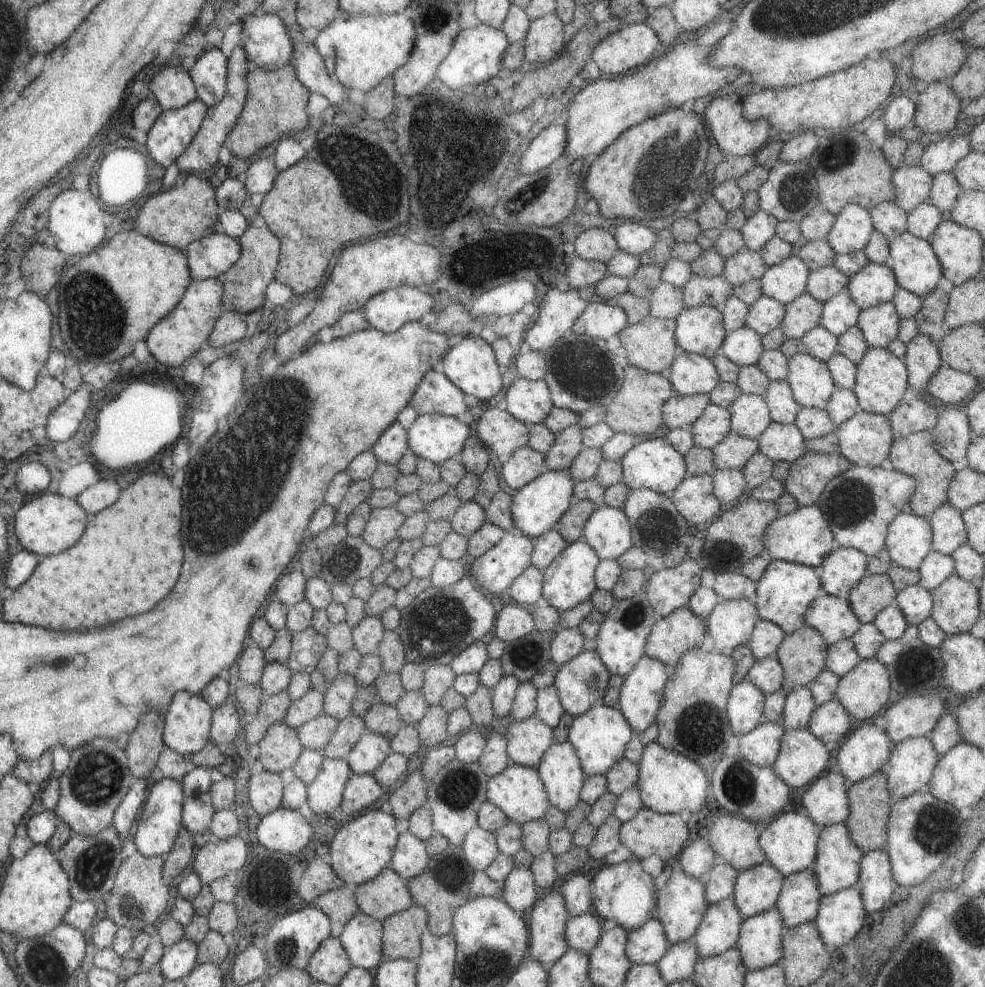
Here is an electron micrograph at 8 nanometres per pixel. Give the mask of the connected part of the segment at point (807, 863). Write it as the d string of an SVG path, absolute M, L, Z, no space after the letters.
M785 811L768 821L767 826L759 833L757 842L759 843L759 848L765 854L765 862L786 877L788 874L811 867L816 857L818 836L819 828L810 821L807 815L802 815L795 811Z

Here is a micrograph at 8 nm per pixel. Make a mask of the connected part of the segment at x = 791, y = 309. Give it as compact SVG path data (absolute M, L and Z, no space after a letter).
M803 291L784 305L784 315L778 327L786 339L801 338L818 325L823 303L809 296L807 292Z

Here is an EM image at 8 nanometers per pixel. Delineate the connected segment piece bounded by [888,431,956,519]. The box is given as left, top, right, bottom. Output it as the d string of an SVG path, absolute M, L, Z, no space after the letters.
M919 431L893 439L888 450L888 458L893 470L909 475L915 481L913 494L907 502L907 512L927 519L935 508L946 503L946 490L956 471L951 462L935 452L929 431Z

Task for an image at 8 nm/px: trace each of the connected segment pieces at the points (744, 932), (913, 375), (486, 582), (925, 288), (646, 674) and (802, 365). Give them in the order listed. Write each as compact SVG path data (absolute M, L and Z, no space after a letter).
M775 907L768 908L767 911L761 911L742 920L735 948L739 951L741 960L749 971L778 962L782 955L781 937L786 929Z
M917 333L909 342L906 342L902 361L906 368L906 381L909 388L918 396L921 395L925 392L928 380L940 366L936 343L929 337Z
M513 527L505 531L501 540L498 540L491 548L474 558L466 575L471 577L483 592L493 595L502 593L513 582L513 579L516 579L530 565L533 545L532 539L523 536Z
M903 231L888 241L884 265L896 278L899 289L923 298L941 278L941 267L928 239Z
M641 656L633 668L625 674L618 690L618 709L627 721L633 734L643 732L650 724L655 722L656 712L660 705L661 693L665 681L671 676L674 667L663 664L658 660Z
M803 352L788 358L784 379L789 385L793 400L800 407L824 410L829 396L837 389L827 370L826 362Z

